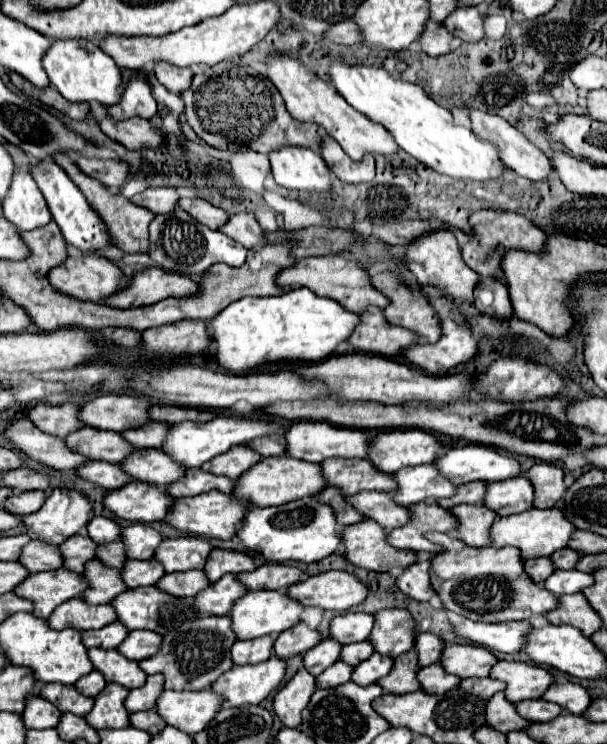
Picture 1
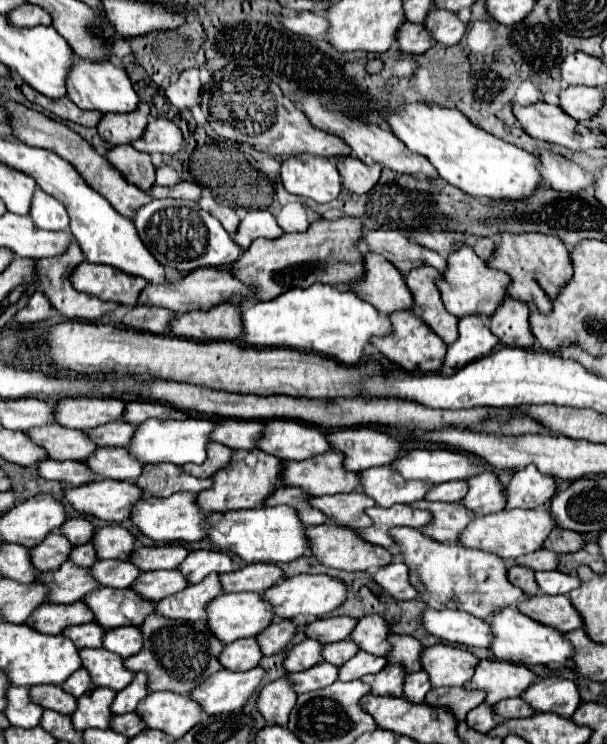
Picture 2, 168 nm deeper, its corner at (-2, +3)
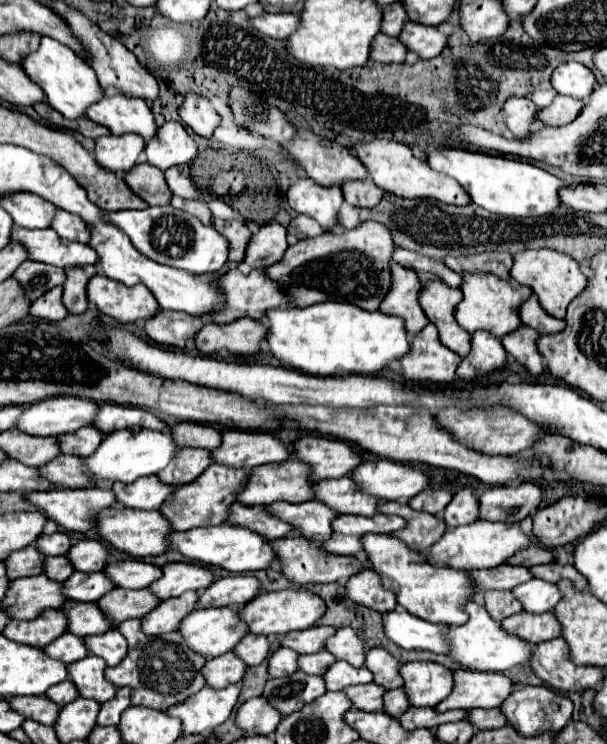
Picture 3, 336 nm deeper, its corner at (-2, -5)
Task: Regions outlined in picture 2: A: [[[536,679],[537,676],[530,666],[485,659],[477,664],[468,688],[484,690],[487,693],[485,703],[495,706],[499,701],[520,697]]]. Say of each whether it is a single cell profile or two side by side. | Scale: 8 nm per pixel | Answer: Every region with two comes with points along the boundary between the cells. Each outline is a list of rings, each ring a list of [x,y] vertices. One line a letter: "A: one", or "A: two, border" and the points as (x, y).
A: one

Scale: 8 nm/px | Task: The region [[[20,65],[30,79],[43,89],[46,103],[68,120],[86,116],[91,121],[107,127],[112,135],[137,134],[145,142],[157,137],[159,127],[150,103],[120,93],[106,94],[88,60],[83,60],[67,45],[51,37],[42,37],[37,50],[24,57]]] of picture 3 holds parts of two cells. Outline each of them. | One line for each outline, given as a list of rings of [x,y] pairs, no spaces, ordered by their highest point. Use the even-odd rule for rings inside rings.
[[[42,37],[37,50],[24,57],[20,65],[30,79],[43,89],[46,103],[68,120],[86,116],[88,107],[106,95],[88,60],[83,60],[70,47],[51,37]]]
[[[120,93],[104,95],[88,107],[86,117],[107,127],[112,135],[137,134],[145,142],[157,137],[159,128],[150,103]]]

